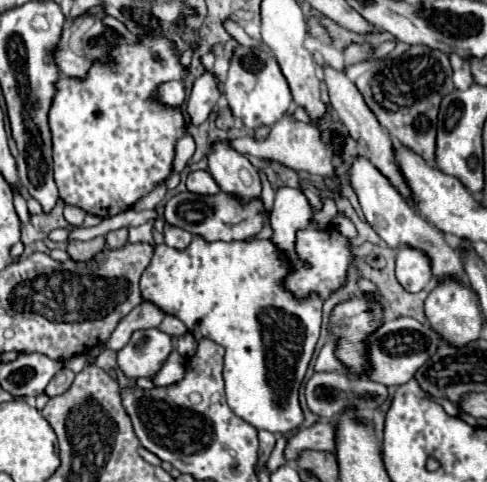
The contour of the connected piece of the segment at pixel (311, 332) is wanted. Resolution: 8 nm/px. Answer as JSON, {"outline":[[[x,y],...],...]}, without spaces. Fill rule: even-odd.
{"outline":[[[193,236],[185,250],[159,244],[145,268],[139,288],[143,300],[179,318],[189,332],[225,348],[223,380],[229,408],[255,426],[273,434],[289,434],[303,422],[299,386],[313,356],[321,304],[313,292],[297,298],[283,286],[291,262],[271,240],[207,242]]]}

